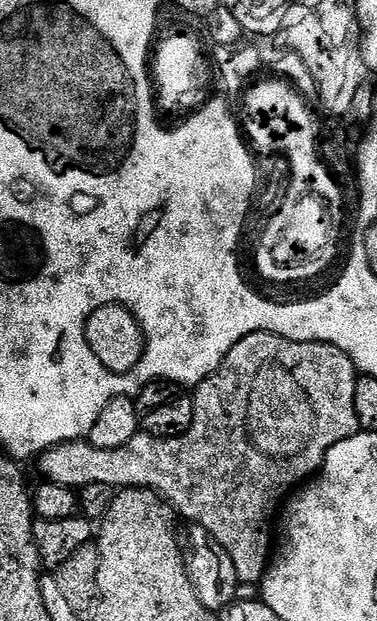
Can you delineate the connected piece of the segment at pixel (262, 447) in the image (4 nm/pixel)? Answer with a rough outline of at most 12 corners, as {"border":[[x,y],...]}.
{"border":[[255,332],[181,436],[40,453],[47,483],[149,488],[268,570],[272,515],[361,431],[333,344]]}

